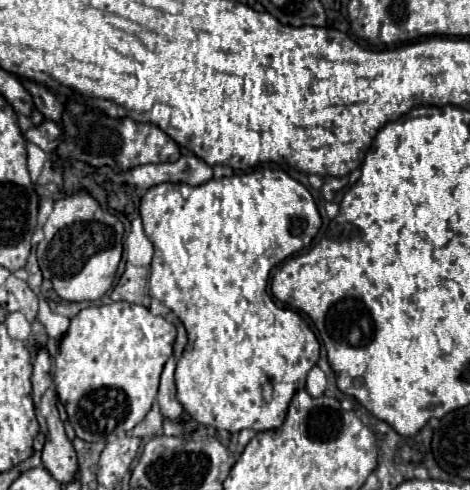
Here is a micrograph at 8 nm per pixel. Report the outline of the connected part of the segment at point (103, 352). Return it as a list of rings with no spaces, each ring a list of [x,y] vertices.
[[[127,301],[93,305],[79,311],[71,319],[67,333],[61,337],[59,343],[59,355],[55,357],[53,383],[77,437],[81,437],[83,441],[103,441],[103,435],[109,433],[121,437],[143,421],[155,401],[159,373],[163,371],[165,361],[171,357],[175,335],[175,325],[159,315],[153,315],[147,307],[131,305]]]

